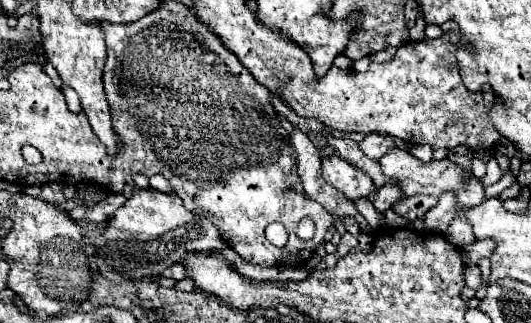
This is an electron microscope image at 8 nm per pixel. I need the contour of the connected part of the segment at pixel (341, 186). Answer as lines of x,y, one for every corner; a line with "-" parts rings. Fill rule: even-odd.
330,154
330,156
322,158
322,174
336,190
340,190
350,200
366,198
370,192
376,190
376,186
372,186
372,178
368,178
368,174
364,174
356,166
348,164
348,160
340,158
338,154

